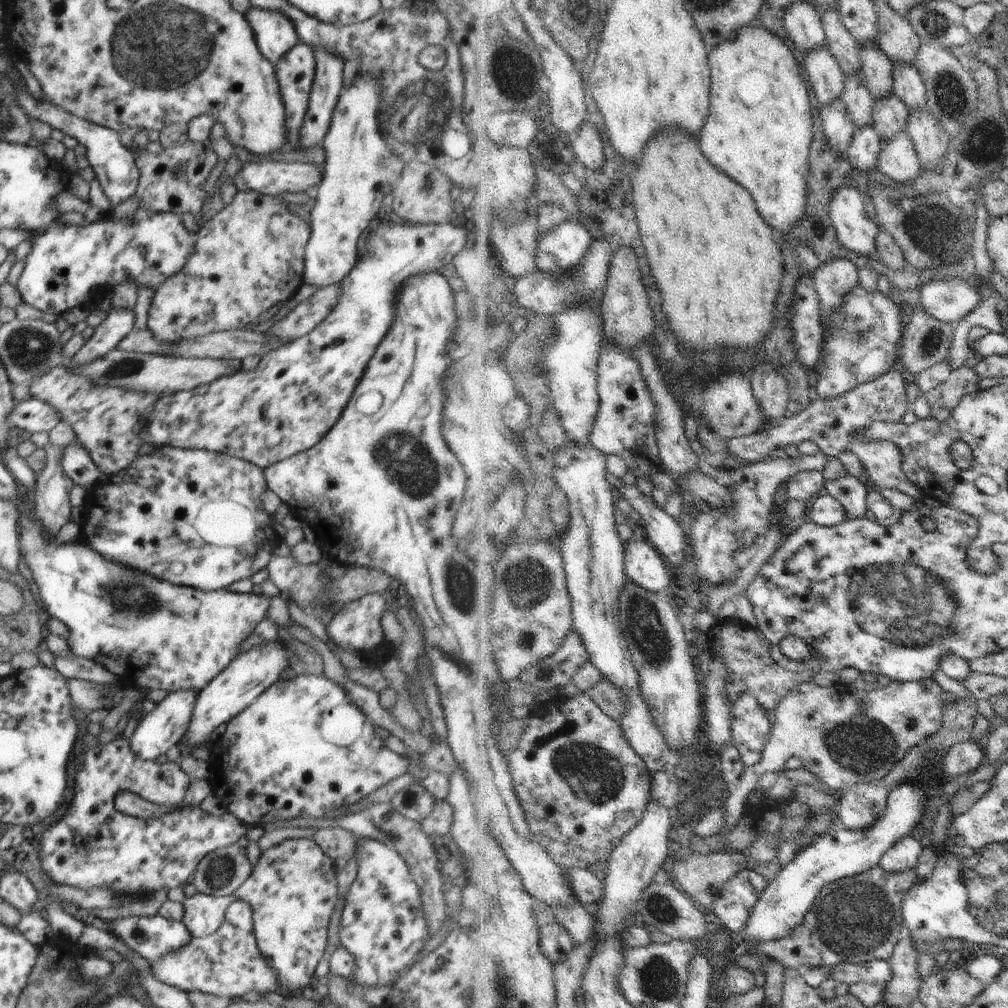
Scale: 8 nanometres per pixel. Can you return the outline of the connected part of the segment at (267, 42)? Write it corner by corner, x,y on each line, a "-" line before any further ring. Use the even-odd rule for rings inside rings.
252,7
245,18
254,32
260,53
274,66
299,43
294,24
278,12

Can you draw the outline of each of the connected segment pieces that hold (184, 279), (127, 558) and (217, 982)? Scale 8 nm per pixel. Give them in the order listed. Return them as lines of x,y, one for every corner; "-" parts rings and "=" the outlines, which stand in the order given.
237,192
232,204
226,205
216,216
212,216
212,218
206,220
202,228
198,230
196,242
194,242
194,252
192,252
192,254
188,256
188,260
184,262
184,268
180,268
180,272
176,272
175,276
168,278
168,280
162,284
162,287
158,286
158,288
155,289
148,310
148,329
156,338
160,338
160,340
176,342
176,340
183,340
184,337
206,336
206,334
239,330
255,325
260,319
277,312
280,307
292,300
296,292
298,292
304,282
305,250
310,239
310,223
299,218
299,215
290,212
287,204
284,204
284,200
280,195
262,196
262,194
258,192
=
163,446
155,448
146,456
138,456
124,470
112,474
112,476
103,476
103,480
95,484
92,488
92,503
90,504
90,515
88,524
81,526
80,540
81,544
86,544
90,548
94,548
96,552
100,552
106,560
112,560
116,564
130,566
134,570
146,572
158,580
166,580
171,584
193,587
204,592
218,591
227,589
230,584
242,579
250,579
255,573
266,569
270,563
270,558
281,542
273,528
272,520
269,514
264,510
262,505
262,494
266,492
267,483
261,467
255,466
246,460
232,457
220,452
206,452
206,450
180,450
180,448
172,448
172,446
=
234,900
225,911
225,919
218,931
208,937
194,937
188,946
178,948
156,962
149,962
151,974
159,981
183,992
199,990
226,998
244,996
247,992
279,993
276,972
260,954
253,932
252,908
244,900

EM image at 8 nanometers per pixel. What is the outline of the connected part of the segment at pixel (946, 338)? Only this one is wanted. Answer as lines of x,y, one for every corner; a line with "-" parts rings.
916,307
902,340
901,367
917,374
926,371
944,361
950,342
950,323
936,320
924,307

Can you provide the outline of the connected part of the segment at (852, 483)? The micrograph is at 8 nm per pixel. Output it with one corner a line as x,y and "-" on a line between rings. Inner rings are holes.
848,475
836,480
829,480
827,491
844,503
848,509
849,519
861,519
869,511
869,496
871,489
868,480
861,480
857,476

